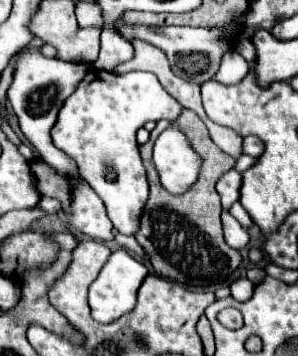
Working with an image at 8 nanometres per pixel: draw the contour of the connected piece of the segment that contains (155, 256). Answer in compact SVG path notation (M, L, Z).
M182 109L180 117L174 123L184 131L192 149L200 155L200 161L202 161L200 175L198 175L198 181L182 195L172 195L172 193L164 191L164 187L156 175L156 167L152 163L152 145L154 145L156 137L168 125L172 125L172 121L168 121L168 119L158 121L156 127L150 132L148 143L140 145L140 155L142 155L142 161L144 161L144 167L148 173L148 181L150 181L150 199L144 207L144 213L140 219L140 231L136 233L136 241L142 245L142 249L150 257L150 263L160 277L174 279L174 281L186 283L186 285L222 283L242 263L240 251L228 247L224 241L222 221L220 221L220 213L222 213L220 197L214 189L216 181L226 171L232 169L234 159L230 155L224 155L224 151L220 151L212 143L206 125L190 109Z

